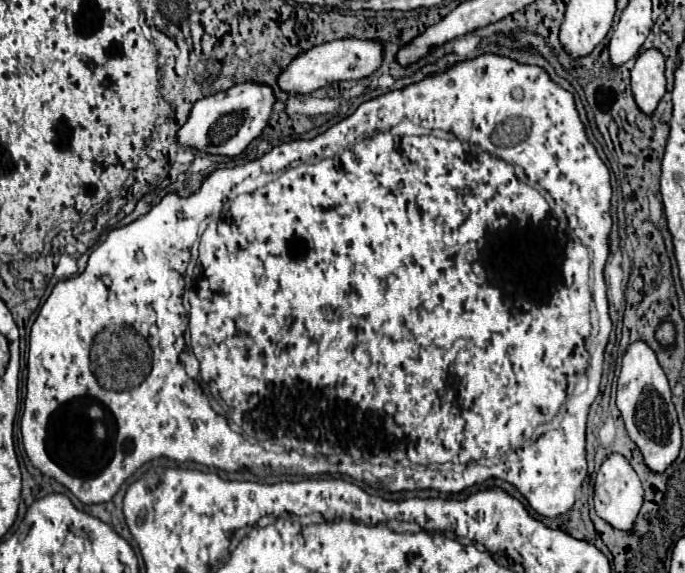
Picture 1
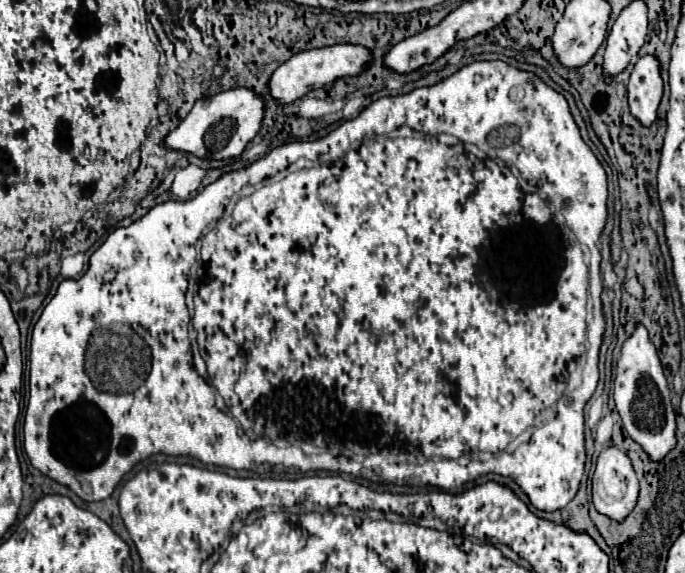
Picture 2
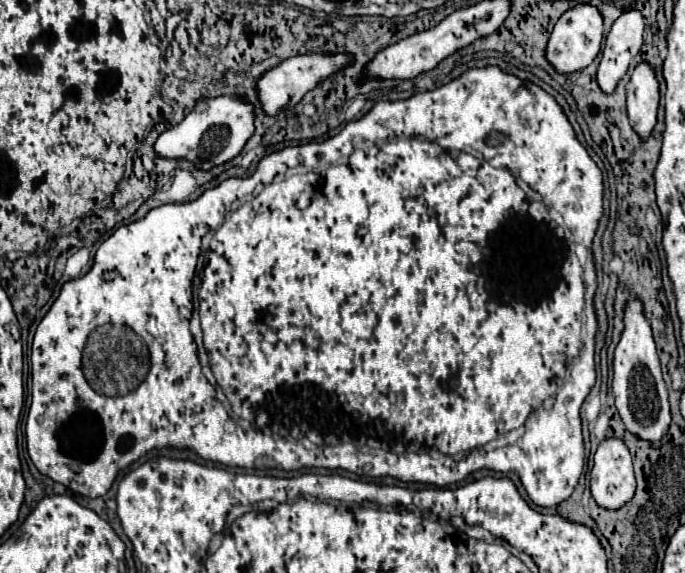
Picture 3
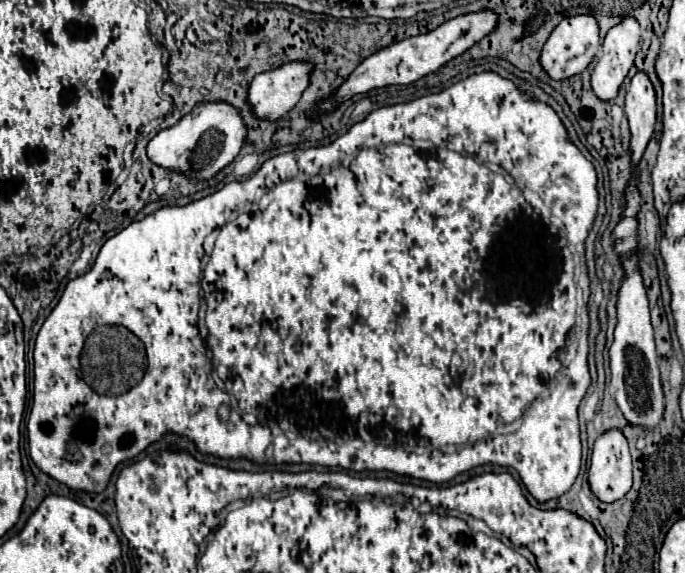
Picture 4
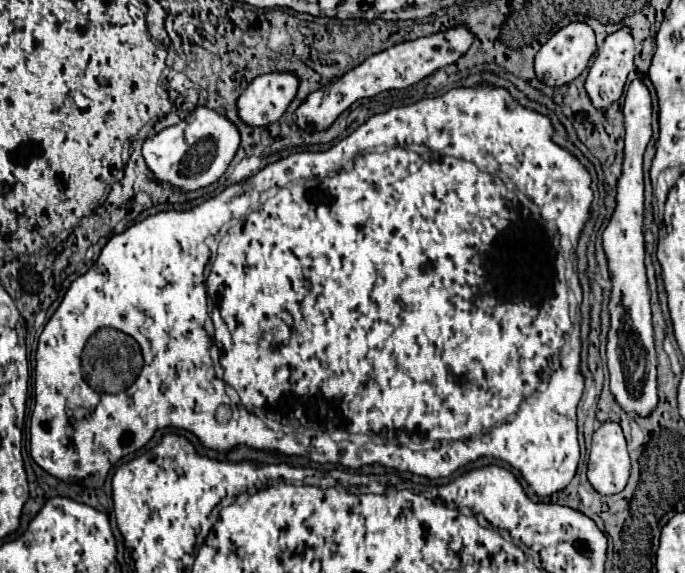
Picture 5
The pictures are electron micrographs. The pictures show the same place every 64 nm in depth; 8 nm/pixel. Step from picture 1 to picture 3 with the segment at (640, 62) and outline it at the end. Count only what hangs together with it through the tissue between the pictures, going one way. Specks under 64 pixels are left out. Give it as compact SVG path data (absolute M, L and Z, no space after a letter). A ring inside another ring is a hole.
M638 64L632 72L628 84L628 118L634 132L640 140L646 140L656 124L656 110L658 110L658 80L650 64Z

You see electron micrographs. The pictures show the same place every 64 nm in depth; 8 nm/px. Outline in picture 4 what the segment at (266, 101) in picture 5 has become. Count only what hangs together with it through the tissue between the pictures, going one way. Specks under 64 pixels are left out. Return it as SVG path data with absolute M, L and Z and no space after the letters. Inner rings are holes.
M292 62L258 74L248 90L248 104L258 120L278 120L300 100L308 86L308 64Z

